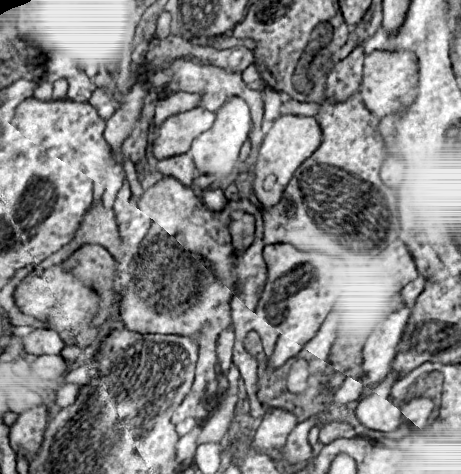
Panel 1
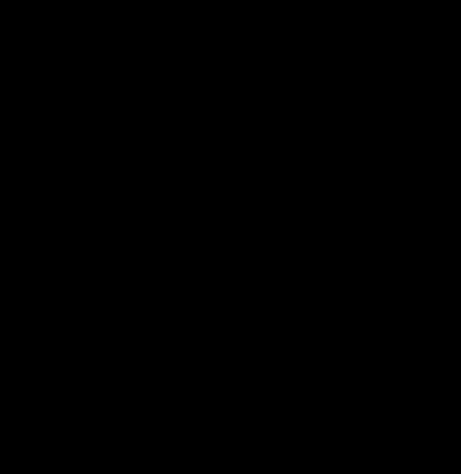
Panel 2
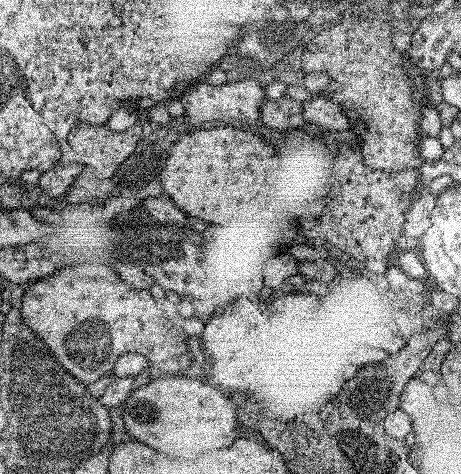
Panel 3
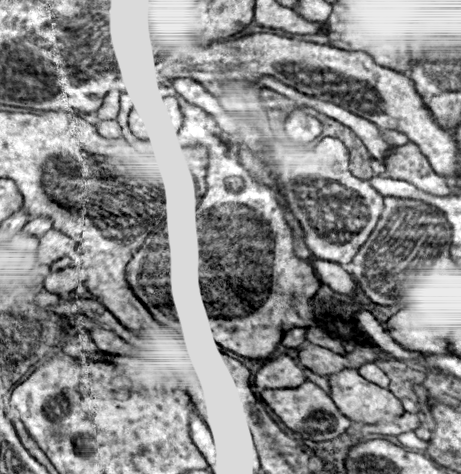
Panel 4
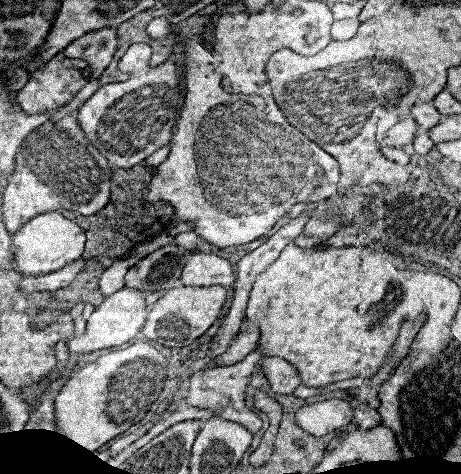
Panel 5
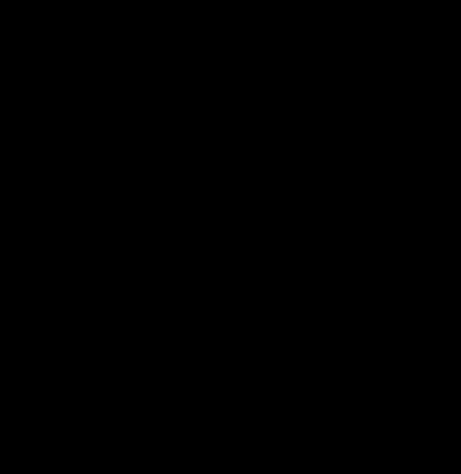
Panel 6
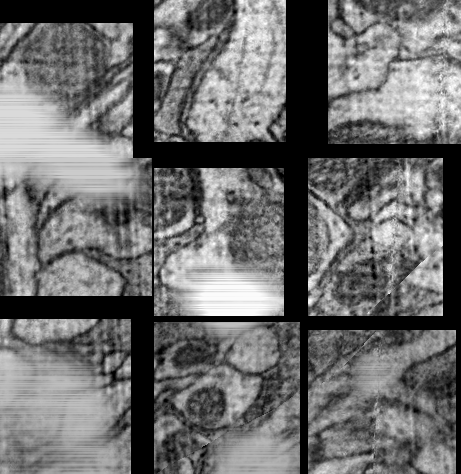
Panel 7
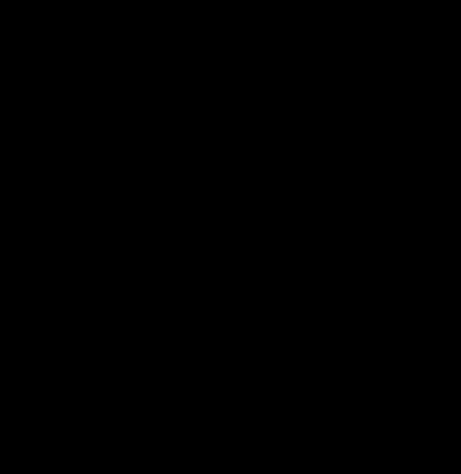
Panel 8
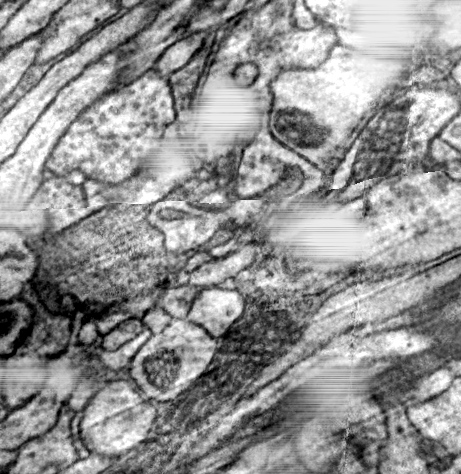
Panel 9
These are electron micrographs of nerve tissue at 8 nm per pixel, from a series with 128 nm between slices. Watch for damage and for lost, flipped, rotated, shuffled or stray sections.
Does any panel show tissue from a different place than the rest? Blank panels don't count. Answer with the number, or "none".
3

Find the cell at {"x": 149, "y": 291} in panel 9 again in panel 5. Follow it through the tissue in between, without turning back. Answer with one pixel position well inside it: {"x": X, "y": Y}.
{"x": 127, "y": 219}

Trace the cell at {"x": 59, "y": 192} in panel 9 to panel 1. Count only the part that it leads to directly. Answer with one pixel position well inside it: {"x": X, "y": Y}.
{"x": 343, "y": 207}

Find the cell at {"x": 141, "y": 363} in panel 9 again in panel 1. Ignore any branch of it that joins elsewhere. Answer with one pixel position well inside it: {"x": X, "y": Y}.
{"x": 175, "y": 136}

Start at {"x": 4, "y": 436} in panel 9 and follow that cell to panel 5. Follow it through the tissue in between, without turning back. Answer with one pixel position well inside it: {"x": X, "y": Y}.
{"x": 121, "y": 316}

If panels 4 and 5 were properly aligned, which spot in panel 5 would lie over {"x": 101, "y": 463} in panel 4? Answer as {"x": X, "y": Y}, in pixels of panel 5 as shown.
{"x": 358, "y": 342}

